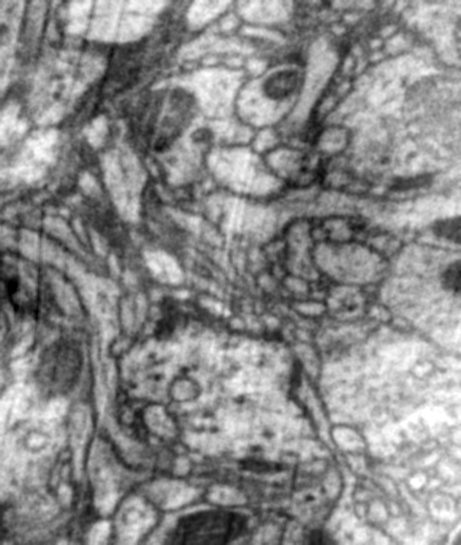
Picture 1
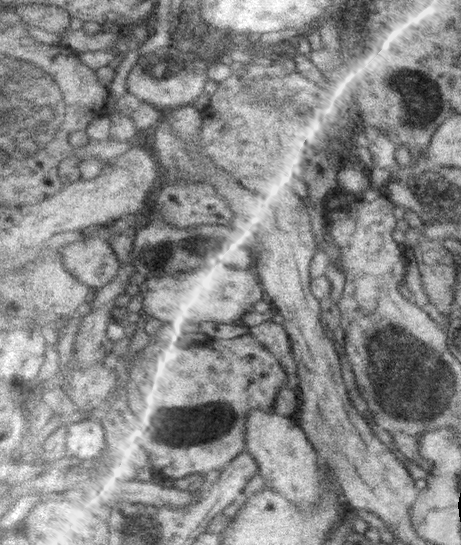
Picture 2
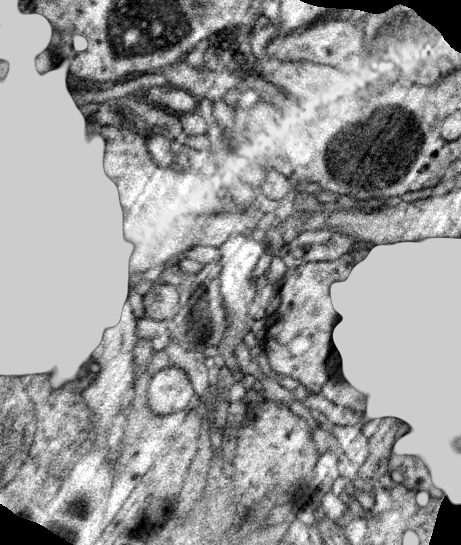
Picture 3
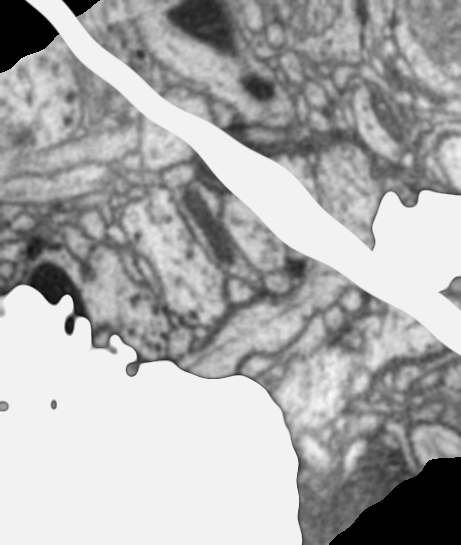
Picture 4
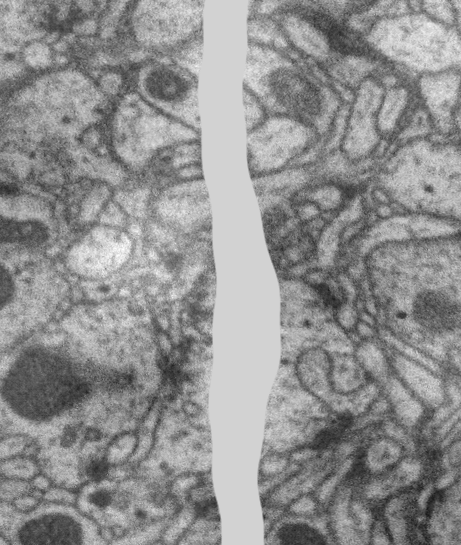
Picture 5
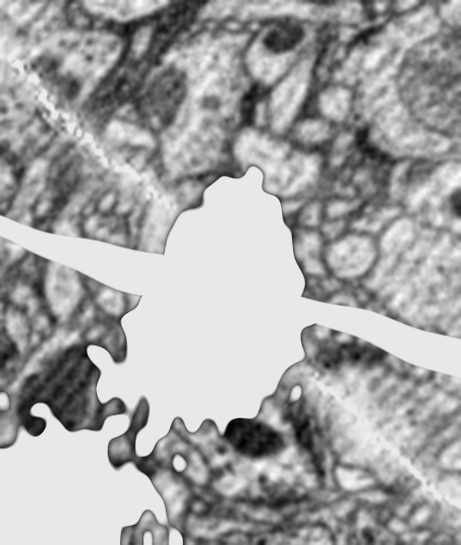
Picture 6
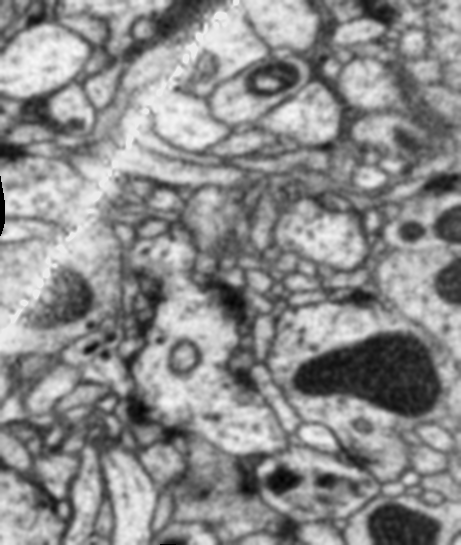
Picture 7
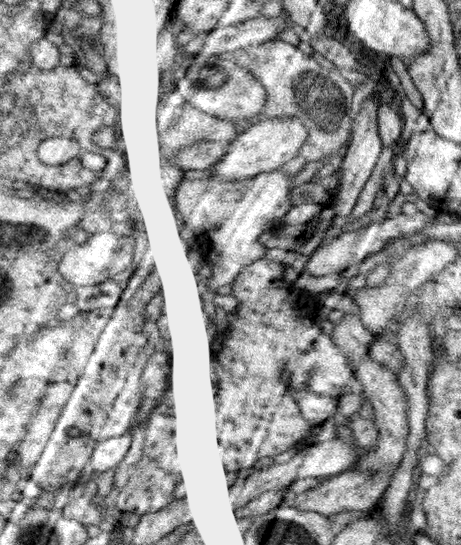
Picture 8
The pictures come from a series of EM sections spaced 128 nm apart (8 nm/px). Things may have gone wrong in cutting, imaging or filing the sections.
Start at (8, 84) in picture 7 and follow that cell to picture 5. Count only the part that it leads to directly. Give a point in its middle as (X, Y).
(414, 40)

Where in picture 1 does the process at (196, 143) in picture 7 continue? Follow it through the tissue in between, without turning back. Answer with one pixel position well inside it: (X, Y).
(239, 170)

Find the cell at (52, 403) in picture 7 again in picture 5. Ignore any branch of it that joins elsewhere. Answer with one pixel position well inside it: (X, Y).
(428, 388)

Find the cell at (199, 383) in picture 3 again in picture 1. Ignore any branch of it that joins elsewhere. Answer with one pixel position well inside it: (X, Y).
(298, 235)

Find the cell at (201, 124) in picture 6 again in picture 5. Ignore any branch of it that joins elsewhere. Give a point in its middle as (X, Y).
(281, 89)

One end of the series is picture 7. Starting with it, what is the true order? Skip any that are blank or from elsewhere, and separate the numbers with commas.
7, 5, 8, 1, 6, 3, 2, 4

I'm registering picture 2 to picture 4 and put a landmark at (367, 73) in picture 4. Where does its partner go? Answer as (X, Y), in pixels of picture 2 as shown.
(108, 65)

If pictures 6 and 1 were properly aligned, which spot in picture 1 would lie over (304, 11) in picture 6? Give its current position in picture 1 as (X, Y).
(308, 55)

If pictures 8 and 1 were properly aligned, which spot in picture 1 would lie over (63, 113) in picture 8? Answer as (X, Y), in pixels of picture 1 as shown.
(380, 110)

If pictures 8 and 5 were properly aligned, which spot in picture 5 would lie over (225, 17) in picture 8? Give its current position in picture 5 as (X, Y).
(173, 22)

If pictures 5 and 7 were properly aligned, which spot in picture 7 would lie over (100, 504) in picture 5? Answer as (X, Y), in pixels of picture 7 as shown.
(353, 491)

